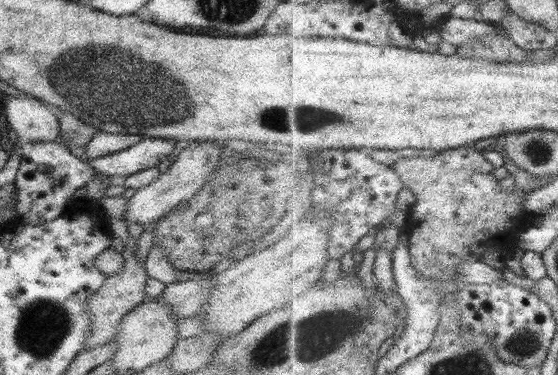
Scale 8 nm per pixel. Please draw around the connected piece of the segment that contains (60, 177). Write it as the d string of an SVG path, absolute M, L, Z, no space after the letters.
M23 142L18 146L19 170L16 173L17 219L25 224L41 224L55 220L72 203L71 196L79 188L88 186L93 180L101 180L101 175L87 163L87 160L73 155L67 146L51 142Z

